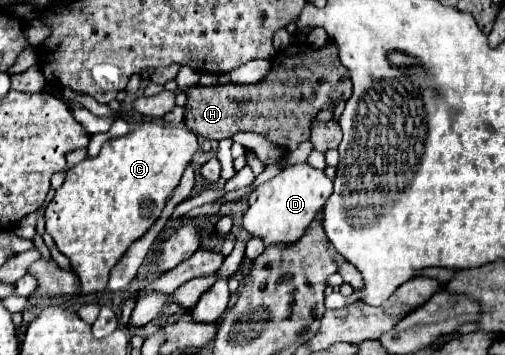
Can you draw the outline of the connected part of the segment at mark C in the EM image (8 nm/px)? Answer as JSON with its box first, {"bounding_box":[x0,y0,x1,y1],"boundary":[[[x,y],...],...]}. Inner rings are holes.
{"bounding_box":[46,120,198,292],"boundary":[[[138,120],[132,130],[114,140],[106,140],[102,150],[94,158],[78,162],[66,172],[64,184],[56,190],[52,202],[46,208],[46,232],[54,238],[56,248],[72,262],[74,272],[82,282],[82,292],[98,292],[108,284],[108,274],[128,246],[138,240],[162,214],[168,194],[180,184],[186,164],[198,150],[198,136],[188,128],[172,130],[160,120]]]}

